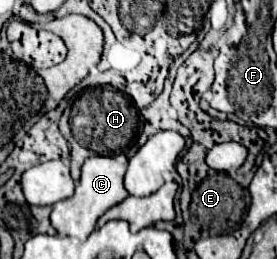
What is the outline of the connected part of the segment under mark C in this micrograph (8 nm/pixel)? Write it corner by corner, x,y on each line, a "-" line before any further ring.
89,156
81,168
81,178
79,178
79,186
75,188
75,194
67,200
61,200
53,206
51,212
51,224
59,234
65,236
77,236
81,240
85,240
93,228
97,218
107,212
111,206
119,204
121,200
125,200
129,196
129,192
123,188
123,174
125,174
125,164
117,162
115,156

